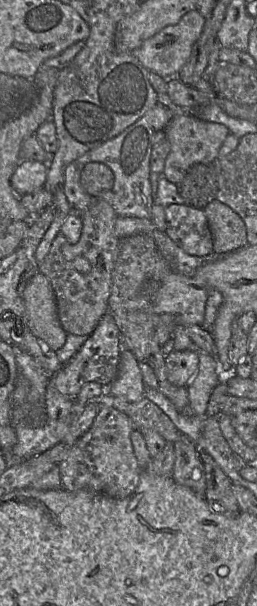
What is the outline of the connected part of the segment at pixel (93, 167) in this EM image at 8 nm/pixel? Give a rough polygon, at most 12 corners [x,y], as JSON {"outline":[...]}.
{"outline":[[158,103],[70,163],[62,187],[82,216],[104,200],[151,218],[158,133],[177,111]]}

